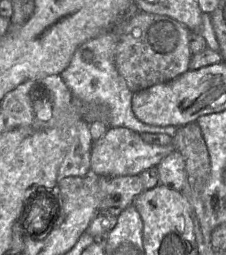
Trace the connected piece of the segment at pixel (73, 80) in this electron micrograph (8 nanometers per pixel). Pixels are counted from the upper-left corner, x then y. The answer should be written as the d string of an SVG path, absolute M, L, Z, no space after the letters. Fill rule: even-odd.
M120 23L113 26L109 31L88 40L83 43L74 53L68 67L60 74L63 82L68 87L75 100L83 103L102 104L109 109L109 119L106 123L108 128L126 128L137 134L150 133L150 134L165 134L173 137L178 128L173 126L159 127L151 126L139 121L132 112L132 95L125 80L120 76L115 65L115 50L120 35ZM89 51L92 55L92 61L87 62L83 58L83 54Z

